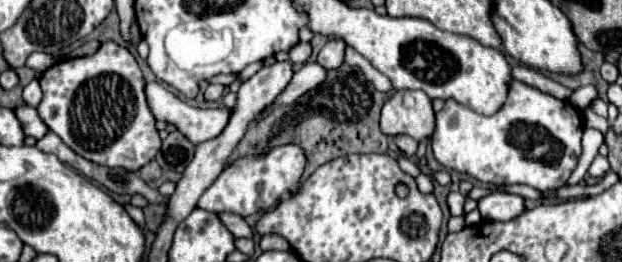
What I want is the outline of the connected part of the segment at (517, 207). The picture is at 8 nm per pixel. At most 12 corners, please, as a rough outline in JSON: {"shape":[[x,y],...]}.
{"shape":[[511,193],[479,199],[489,221],[511,221],[525,211],[525,199]]}

